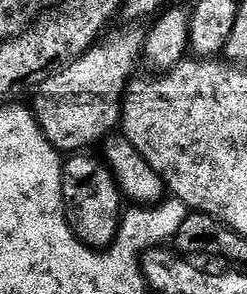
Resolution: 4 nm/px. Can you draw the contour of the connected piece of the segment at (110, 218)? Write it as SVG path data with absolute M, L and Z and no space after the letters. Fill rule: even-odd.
M74 152L62 163L62 203L68 224L72 232L85 246L91 246L94 250L105 250L114 242L118 235L118 223L122 221L124 213L124 195L118 189L118 180L110 171L109 166L101 157L93 158L90 152Z

